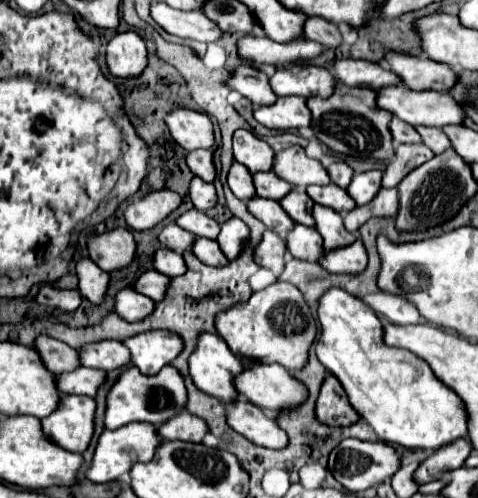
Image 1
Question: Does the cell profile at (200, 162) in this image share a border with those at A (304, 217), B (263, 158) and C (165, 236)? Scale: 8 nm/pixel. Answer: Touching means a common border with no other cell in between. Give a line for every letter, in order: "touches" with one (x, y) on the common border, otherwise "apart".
A: apart
B: apart
C: apart

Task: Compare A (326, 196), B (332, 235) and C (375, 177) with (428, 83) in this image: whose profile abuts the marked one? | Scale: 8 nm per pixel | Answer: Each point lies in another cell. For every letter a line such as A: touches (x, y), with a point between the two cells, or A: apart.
A: apart
B: apart
C: apart

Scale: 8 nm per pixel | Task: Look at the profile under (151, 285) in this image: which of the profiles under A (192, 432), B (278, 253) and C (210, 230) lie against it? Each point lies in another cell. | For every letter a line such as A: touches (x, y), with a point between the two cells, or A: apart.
A: apart
B: apart
C: apart

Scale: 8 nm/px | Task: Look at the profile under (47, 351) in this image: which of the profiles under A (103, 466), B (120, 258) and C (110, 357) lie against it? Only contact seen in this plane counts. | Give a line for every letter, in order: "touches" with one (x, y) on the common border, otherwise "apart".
A: apart
B: apart
C: touches (79, 357)

